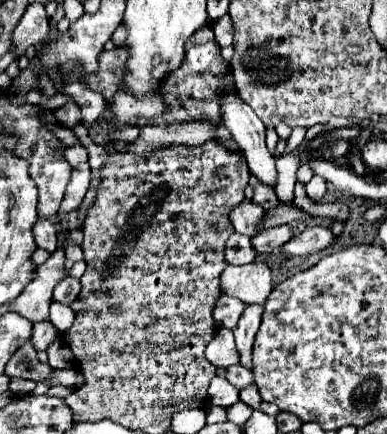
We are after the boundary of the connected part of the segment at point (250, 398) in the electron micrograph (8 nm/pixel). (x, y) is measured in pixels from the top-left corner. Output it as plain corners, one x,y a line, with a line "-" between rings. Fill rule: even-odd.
250,385
250,387
242,389
242,391
240,391
240,401
244,401
246,405
250,405
252,409
260,409
260,405
262,405
262,397
260,397
256,385

